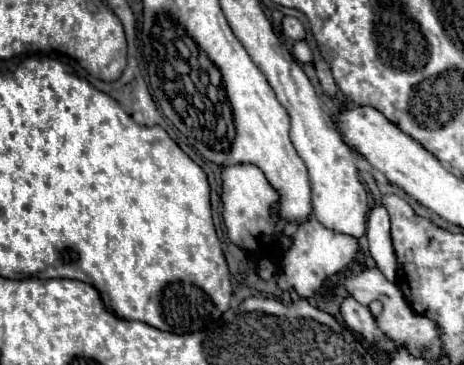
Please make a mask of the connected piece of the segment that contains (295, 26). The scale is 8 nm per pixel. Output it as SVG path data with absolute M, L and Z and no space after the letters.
M284 17L282 27L284 27L284 35L290 37L292 41L302 41L306 37L306 31L296 17Z

